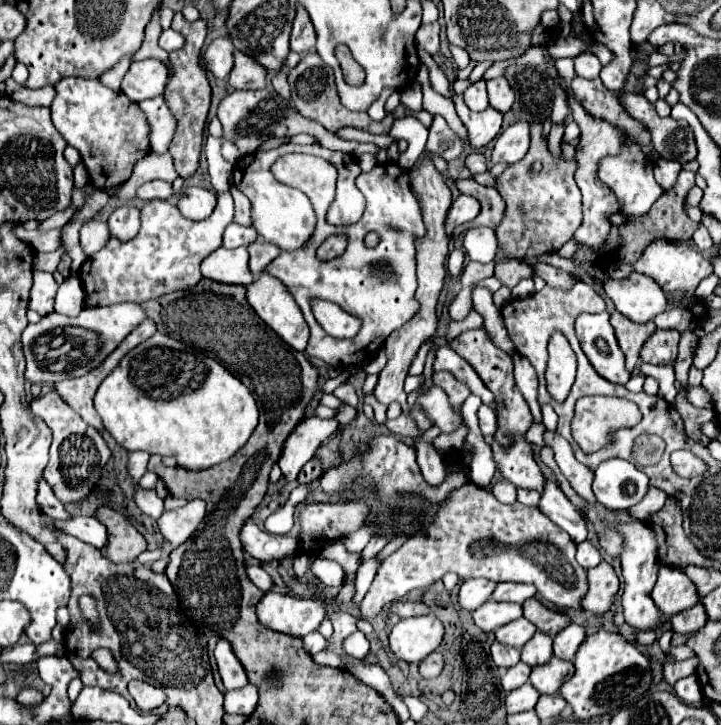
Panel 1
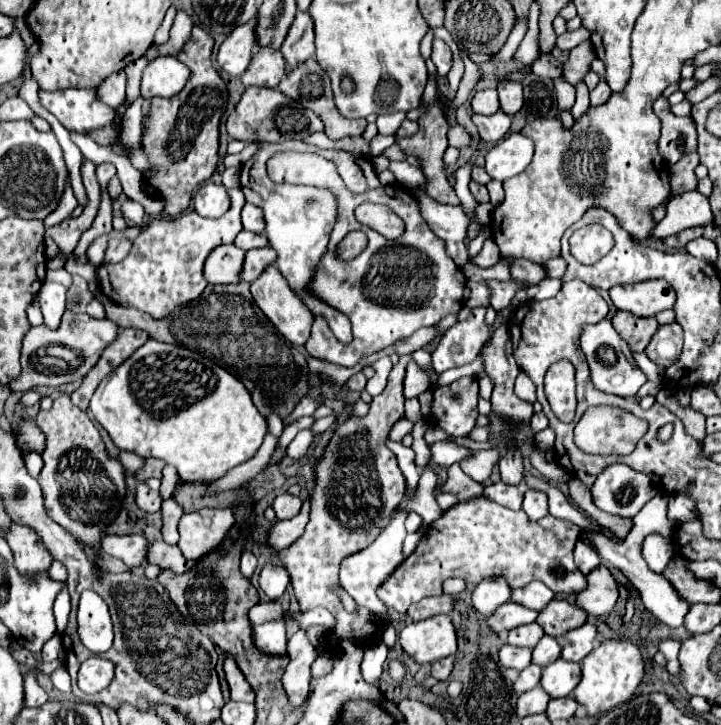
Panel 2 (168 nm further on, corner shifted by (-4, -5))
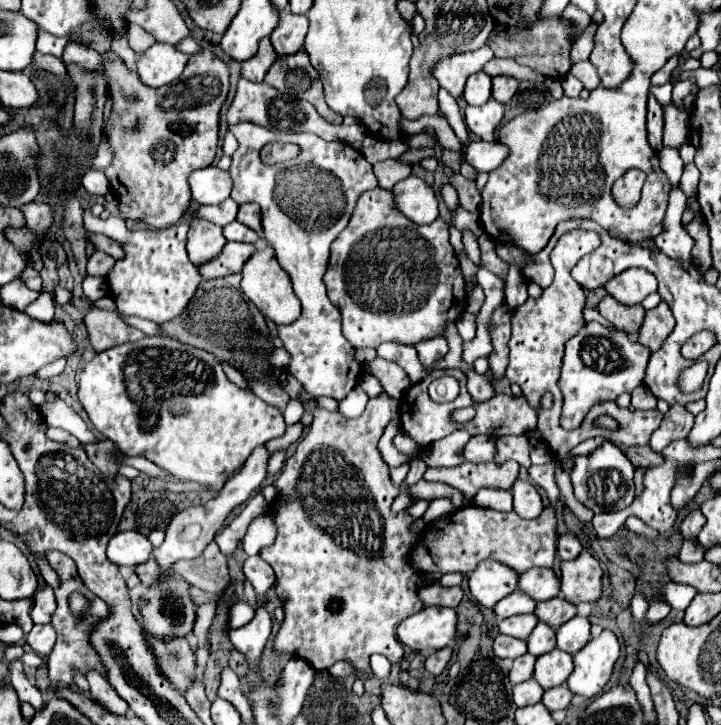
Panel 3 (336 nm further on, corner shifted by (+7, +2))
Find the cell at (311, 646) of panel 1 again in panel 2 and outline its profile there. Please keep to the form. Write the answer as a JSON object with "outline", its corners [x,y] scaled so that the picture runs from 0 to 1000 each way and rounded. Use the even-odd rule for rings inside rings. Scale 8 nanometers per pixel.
{"outline":[[[531,884],[526,887],[517,887],[515,892],[506,895],[506,906],[501,912],[501,928],[503,928],[503,937],[512,937],[512,942],[526,942],[526,934],[534,923],[534,914],[537,914],[537,890]]]}

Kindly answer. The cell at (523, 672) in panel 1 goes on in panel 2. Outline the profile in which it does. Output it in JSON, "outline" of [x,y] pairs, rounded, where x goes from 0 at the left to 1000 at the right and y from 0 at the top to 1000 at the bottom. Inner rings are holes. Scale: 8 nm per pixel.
{"outline":[[[736,914],[731,923],[725,923],[725,926],[720,928],[720,937],[714,939],[712,953],[714,953],[717,959],[723,959],[723,956],[728,956],[728,953],[745,948],[748,939],[750,939],[750,920]]]}

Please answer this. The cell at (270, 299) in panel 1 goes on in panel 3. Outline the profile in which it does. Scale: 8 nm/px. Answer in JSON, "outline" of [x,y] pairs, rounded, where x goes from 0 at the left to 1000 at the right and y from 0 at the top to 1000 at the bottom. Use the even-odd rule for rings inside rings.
{"outline":[[[369,339],[366,345],[352,348],[347,353],[347,359],[338,364],[338,370],[336,370],[336,400],[355,419],[355,425],[372,441],[377,441],[383,450],[402,447],[416,436],[416,414],[411,411],[411,406],[408,406],[408,400],[402,394],[402,383],[386,367],[377,339]]]}

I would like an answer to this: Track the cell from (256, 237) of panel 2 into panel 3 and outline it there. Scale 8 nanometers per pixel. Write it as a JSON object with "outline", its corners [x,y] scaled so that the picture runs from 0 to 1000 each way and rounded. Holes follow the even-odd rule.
{"outline":[[[319,306],[316,312],[311,312],[311,326],[313,331],[327,331],[327,334],[355,334],[358,331],[358,323],[333,306]]]}

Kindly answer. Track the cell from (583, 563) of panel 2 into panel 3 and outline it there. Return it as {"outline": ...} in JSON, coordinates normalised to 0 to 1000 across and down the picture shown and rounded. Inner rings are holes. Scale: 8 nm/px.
{"outline":[[[782,737],[774,742],[774,767],[777,772],[796,772],[804,761],[810,759],[810,753],[804,750],[804,745],[793,737]]]}

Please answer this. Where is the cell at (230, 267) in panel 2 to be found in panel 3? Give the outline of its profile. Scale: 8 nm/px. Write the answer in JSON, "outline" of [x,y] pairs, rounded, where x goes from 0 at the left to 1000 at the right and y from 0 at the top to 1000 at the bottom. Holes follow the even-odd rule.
{"outline":[[[269,303],[261,320],[261,353],[269,367],[286,364],[288,359],[297,359],[313,337],[313,328],[308,326],[308,314],[286,306],[286,303]]]}

